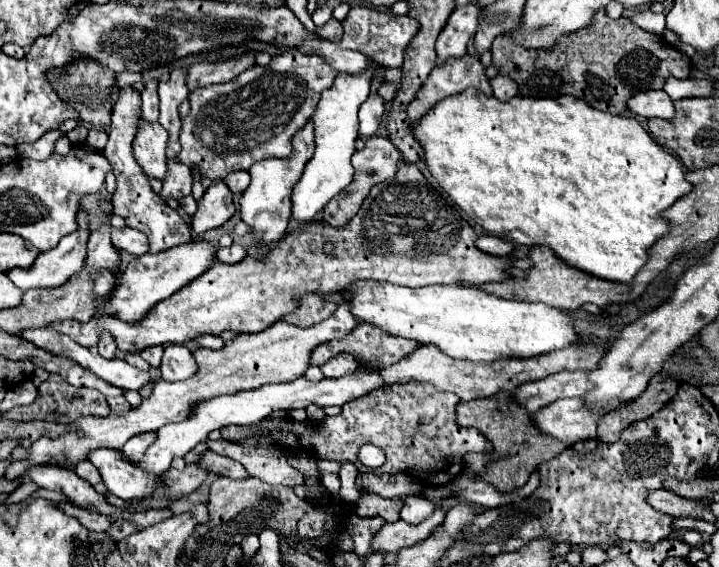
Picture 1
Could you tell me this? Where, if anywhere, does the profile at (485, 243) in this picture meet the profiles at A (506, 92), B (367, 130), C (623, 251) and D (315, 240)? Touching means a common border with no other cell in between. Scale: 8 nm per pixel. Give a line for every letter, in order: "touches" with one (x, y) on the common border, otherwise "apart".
A: apart
B: apart
C: touches (501, 236)
D: touches (486, 252)

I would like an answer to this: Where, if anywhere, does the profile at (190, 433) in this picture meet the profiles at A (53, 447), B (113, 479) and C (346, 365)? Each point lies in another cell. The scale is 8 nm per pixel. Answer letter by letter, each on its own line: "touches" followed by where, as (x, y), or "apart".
A: touches (228, 395)
B: touches (145, 471)
C: touches (340, 375)

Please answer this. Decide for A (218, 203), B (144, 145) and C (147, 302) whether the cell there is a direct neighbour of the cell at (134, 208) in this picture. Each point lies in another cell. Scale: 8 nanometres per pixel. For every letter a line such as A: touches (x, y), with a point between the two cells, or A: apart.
A: touches (191, 230)
B: touches (133, 152)
C: touches (171, 248)

